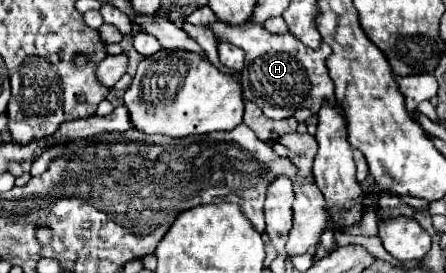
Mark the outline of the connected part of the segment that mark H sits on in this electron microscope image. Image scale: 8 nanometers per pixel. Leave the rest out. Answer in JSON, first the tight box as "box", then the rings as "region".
{"box":[208,21,334,119],"region":[[[216,21],[208,25],[214,33],[216,41],[228,41],[236,47],[246,51],[246,63],[240,75],[246,99],[254,101],[266,117],[270,119],[284,119],[292,117],[298,109],[310,109],[318,113],[324,99],[334,99],[334,83],[326,69],[326,59],[330,57],[330,47],[322,43],[318,49],[310,49],[300,43],[294,35],[274,35],[266,31],[258,23],[244,23],[244,25],[228,25]]]}

